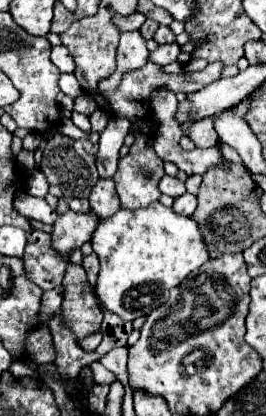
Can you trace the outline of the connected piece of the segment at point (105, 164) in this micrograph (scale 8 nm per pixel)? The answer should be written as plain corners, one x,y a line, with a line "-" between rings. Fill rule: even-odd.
110,119
108,127
100,135
96,167
102,179
110,179
118,169
118,151
124,145
126,135
130,133
128,119

